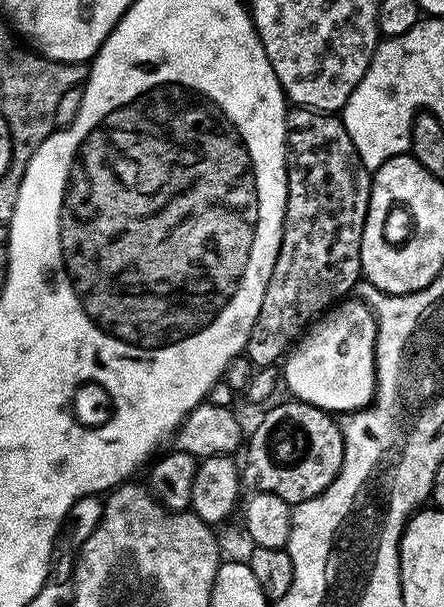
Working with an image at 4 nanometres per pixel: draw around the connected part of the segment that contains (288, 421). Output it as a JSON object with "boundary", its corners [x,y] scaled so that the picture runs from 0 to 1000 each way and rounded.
{"boundary":[[[667,656],[649,657],[635,666],[617,664],[613,667],[617,672],[572,702],[570,713],[563,718],[559,713],[556,730],[547,738],[552,764],[547,758],[538,776],[554,806],[570,811],[608,811],[637,820],[637,827],[658,834],[723,817],[727,807],[736,807],[736,801],[745,801],[745,794],[755,794],[755,787],[773,768],[777,736],[773,735],[768,700],[743,680]]]}

